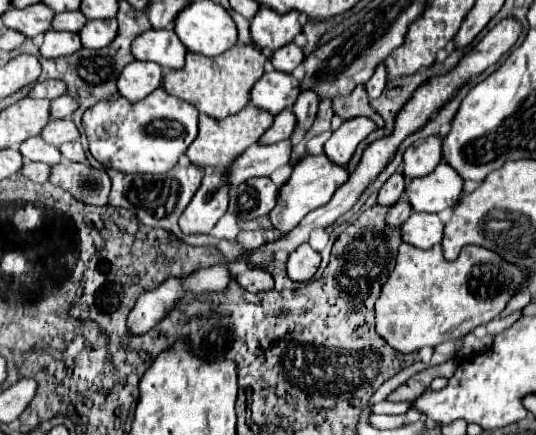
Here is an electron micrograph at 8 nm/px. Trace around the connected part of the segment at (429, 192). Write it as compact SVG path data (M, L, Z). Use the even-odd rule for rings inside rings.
M441 161L433 173L413 179L405 193L415 211L439 213L447 207L455 207L463 191L461 175L447 163Z

